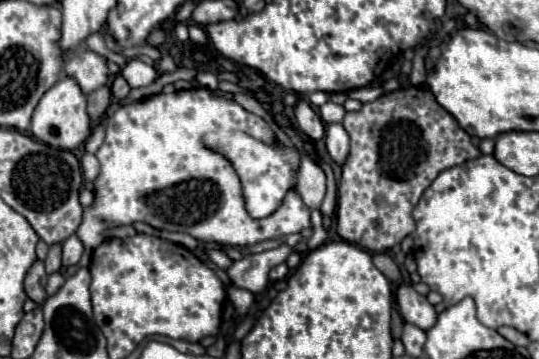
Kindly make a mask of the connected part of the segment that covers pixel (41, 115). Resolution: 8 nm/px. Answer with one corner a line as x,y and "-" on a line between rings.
62,75
62,79
58,79
54,87
50,87
40,99
32,115
32,135
50,147
72,151
84,145
90,133
92,133
92,121
88,115
88,99
80,91
80,85
76,83
76,79
72,79
70,75

